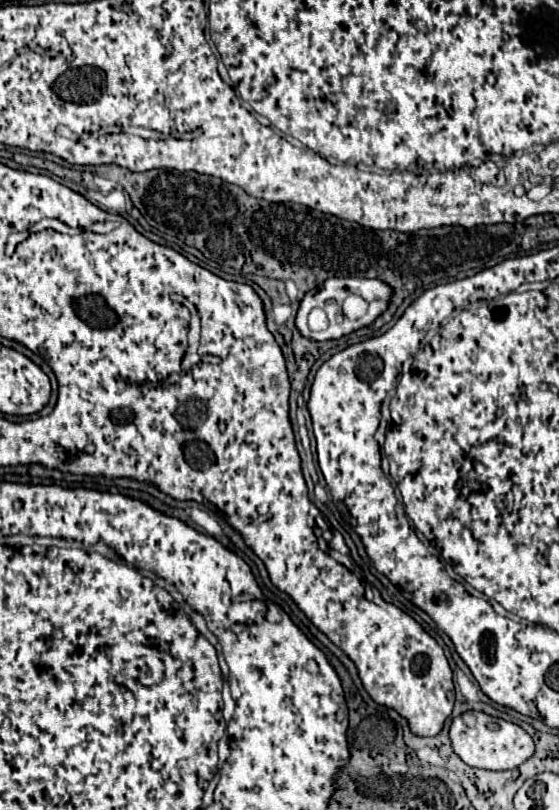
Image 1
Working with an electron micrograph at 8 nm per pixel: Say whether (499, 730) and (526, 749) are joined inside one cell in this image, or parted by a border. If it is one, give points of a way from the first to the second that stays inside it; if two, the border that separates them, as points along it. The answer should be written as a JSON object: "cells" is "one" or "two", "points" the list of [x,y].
{"cells":"one","points":[[523,753]]}

